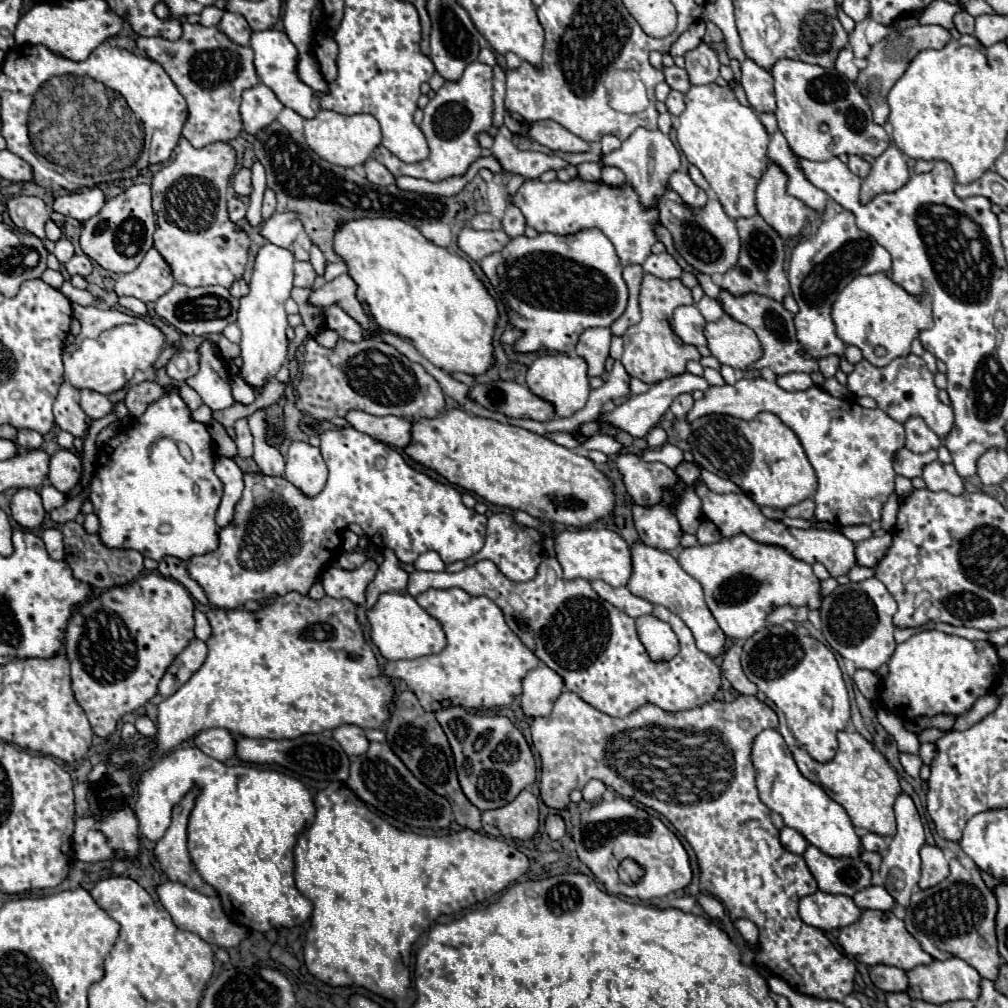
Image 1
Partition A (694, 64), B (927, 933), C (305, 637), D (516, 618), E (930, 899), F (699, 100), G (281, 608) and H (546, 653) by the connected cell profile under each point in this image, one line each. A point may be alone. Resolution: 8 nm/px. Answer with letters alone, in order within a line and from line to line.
A
B E
C G
D H
F

